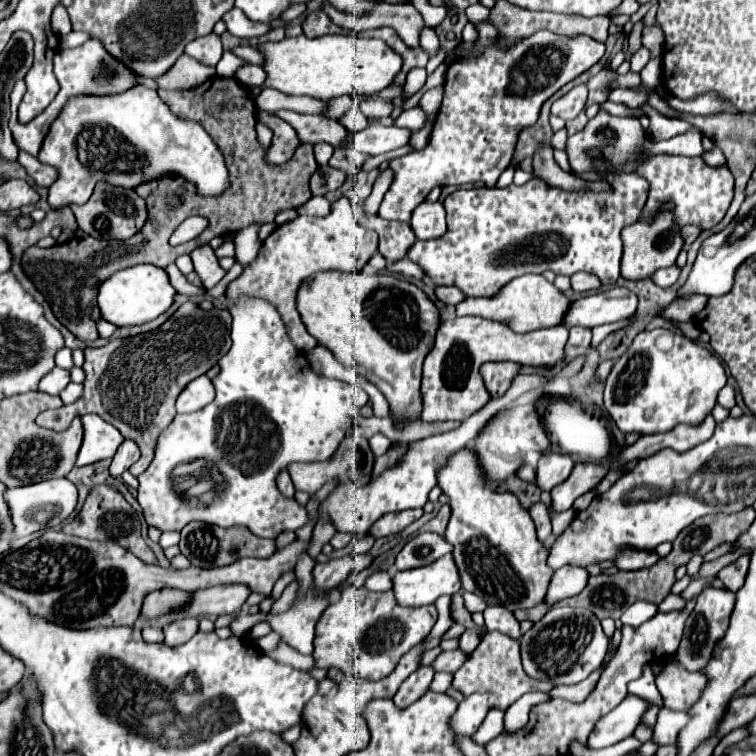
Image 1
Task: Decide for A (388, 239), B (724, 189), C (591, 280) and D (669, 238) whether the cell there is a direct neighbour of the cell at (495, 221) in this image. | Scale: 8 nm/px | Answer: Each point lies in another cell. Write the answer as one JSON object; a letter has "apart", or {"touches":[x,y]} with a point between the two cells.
{"A":{"touches":[411,247]},"B":{"touches":[647,193]},"C":{"touches":[590,273]},"D":{"touches":[621,245]}}

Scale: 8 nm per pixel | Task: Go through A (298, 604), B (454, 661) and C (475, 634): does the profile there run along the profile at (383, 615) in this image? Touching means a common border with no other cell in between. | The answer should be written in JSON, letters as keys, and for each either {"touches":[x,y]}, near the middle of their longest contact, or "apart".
{"A":{"touches":[315,627]},"B":"apart","C":"apart"}

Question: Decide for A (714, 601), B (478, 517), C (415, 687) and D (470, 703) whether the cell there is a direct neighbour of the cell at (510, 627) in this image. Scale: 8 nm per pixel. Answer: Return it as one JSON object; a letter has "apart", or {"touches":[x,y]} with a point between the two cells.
{"A":"apart","B":{"touches":[502,606]},"C":"apart","D":"apart"}

